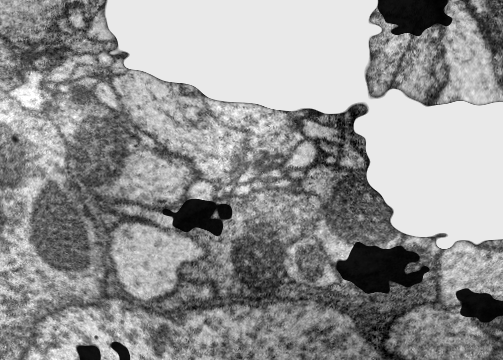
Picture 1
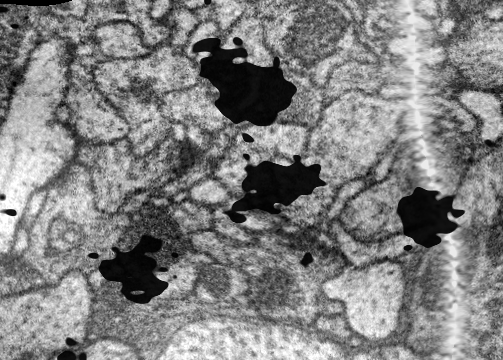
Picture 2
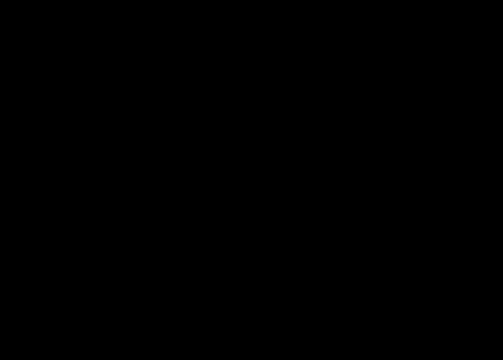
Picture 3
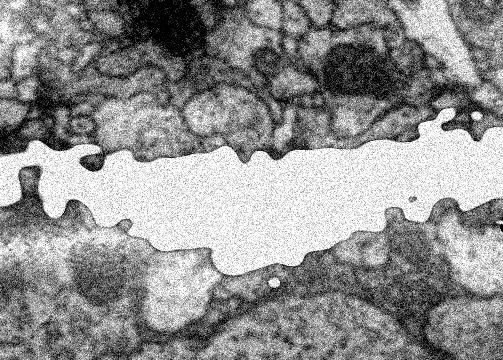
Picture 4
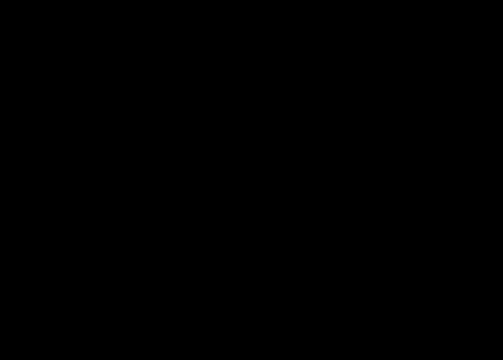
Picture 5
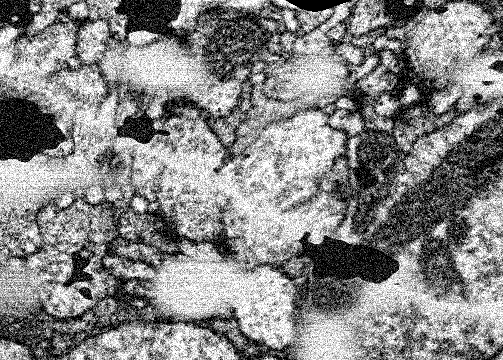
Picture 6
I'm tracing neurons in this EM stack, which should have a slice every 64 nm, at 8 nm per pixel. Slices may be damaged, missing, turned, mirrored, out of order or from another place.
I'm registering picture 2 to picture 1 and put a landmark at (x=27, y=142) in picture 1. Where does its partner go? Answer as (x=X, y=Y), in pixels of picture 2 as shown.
(x=496, y=194)

